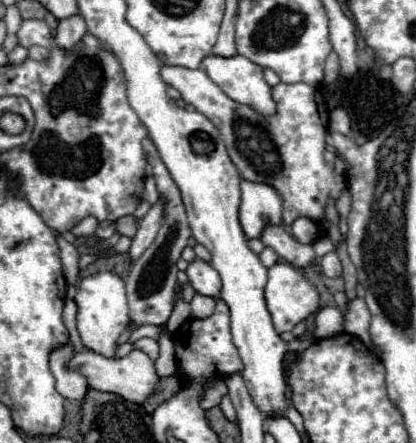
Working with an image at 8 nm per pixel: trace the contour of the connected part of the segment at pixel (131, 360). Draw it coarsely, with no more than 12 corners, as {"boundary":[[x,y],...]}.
{"boundary":[[139,349],[123,359],[75,353],[91,389],[143,403],[159,375]]}

